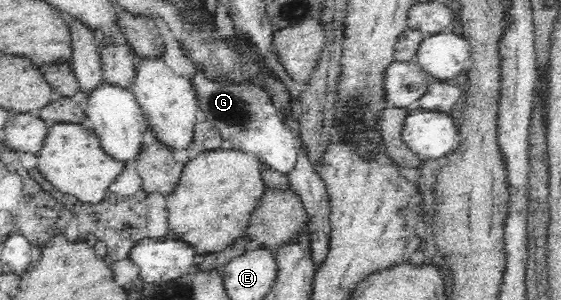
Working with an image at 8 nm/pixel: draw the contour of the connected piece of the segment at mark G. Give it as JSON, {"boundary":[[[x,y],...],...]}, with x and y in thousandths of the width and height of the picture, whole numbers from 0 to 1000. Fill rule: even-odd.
{"boundary":[[[348,213],[344,287],[349,300],[351,403],[373,403],[399,460],[412,470],[415,500],[455,517],[463,533],[474,630],[508,630],[517,620],[513,573],[529,540],[529,500],[537,487],[533,453],[508,413],[504,383],[487,347],[472,283],[449,273],[449,247],[421,260],[417,247],[374,253],[364,213]]]}

